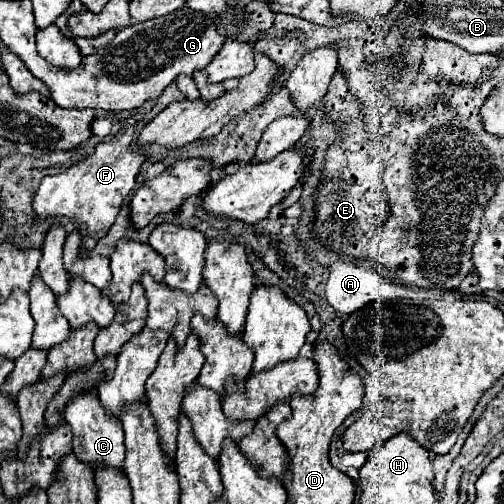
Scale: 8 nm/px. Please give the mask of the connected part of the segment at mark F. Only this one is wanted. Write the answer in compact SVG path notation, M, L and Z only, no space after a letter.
M124 128L110 142L98 144L94 154L88 156L86 160L74 164L62 174L44 176L32 200L34 220L40 222L46 218L70 218L76 224L86 226L84 248L90 252L94 244L102 236L106 236L106 232L114 224L122 200L134 188L134 180L140 172L142 162L146 160L144 154L132 148L132 142L134 142L134 128Z

